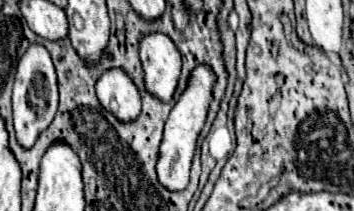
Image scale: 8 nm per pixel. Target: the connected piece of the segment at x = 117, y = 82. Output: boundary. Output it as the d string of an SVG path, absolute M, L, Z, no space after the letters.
M109 68L95 82L95 92L105 110L119 120L133 120L141 114L139 90L123 68Z

